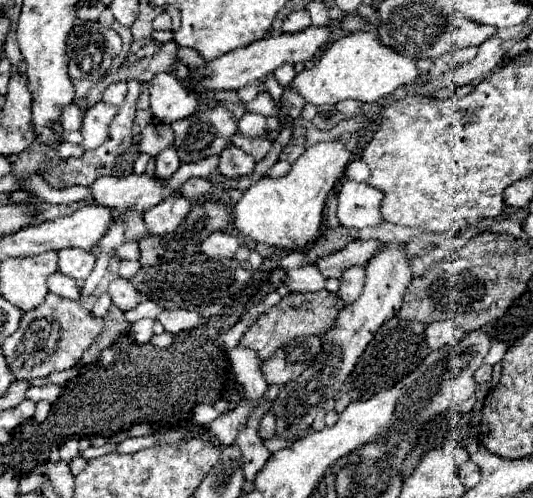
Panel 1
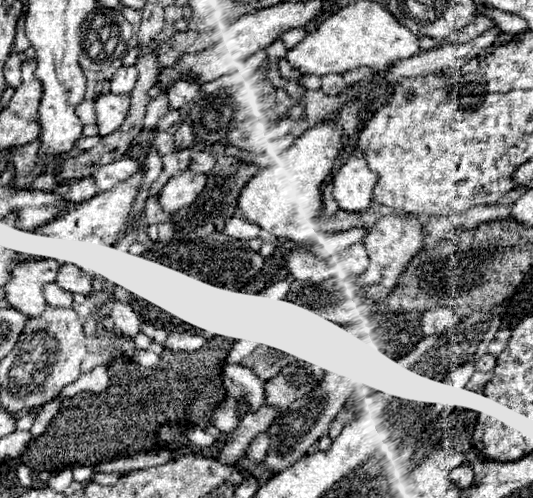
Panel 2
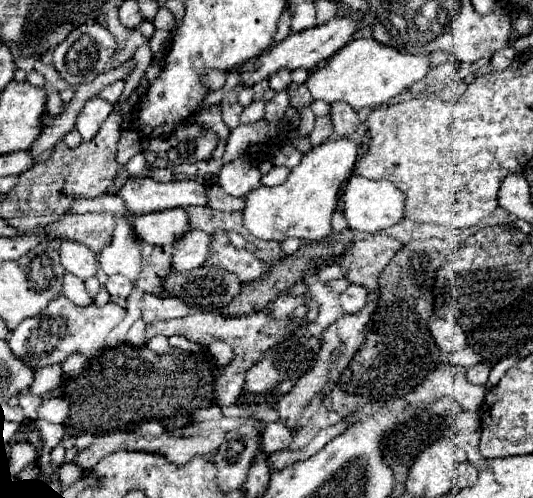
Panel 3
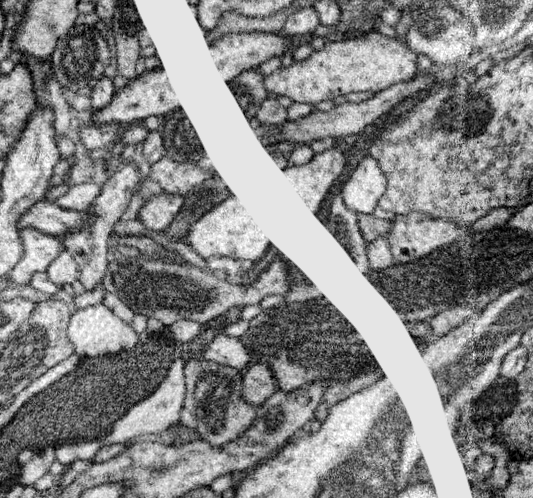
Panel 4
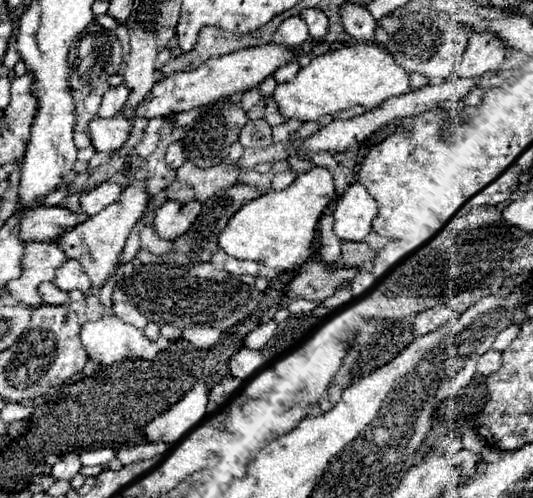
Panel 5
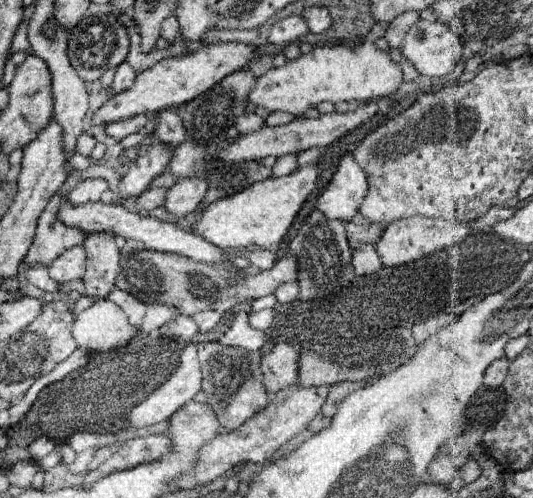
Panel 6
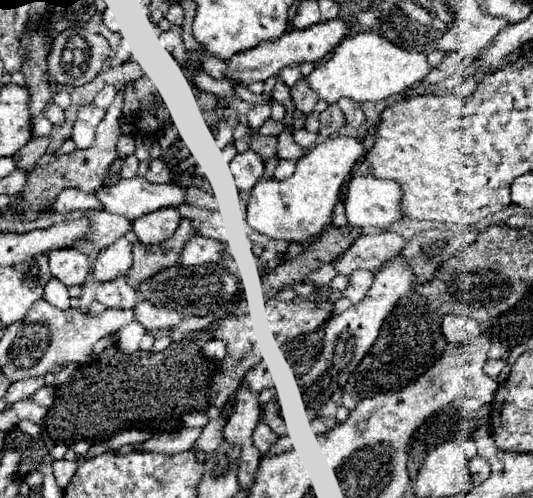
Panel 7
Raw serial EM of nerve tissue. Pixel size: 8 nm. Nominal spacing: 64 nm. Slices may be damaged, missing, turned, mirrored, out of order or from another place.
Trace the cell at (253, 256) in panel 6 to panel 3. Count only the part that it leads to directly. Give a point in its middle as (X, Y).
(190, 253)

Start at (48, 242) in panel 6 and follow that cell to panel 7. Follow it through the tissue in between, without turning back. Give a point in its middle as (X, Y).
(12, 292)

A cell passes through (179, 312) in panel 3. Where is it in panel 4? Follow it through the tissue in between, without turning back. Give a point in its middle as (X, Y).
(184, 330)

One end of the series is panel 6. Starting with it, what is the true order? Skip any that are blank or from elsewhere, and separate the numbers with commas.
6, 4, 5, 2, 1, 7, 3

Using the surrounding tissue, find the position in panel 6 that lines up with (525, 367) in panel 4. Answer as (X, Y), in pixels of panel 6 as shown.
(505, 378)

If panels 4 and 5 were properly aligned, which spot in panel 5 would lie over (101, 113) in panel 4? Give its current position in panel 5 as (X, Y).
(119, 112)

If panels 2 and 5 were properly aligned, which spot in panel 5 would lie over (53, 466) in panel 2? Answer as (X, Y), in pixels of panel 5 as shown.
(62, 450)

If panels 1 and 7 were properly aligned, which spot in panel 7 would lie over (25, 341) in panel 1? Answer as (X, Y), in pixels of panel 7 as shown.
(12, 347)

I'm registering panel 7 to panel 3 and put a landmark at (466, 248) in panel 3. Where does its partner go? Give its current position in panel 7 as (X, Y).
(478, 242)

